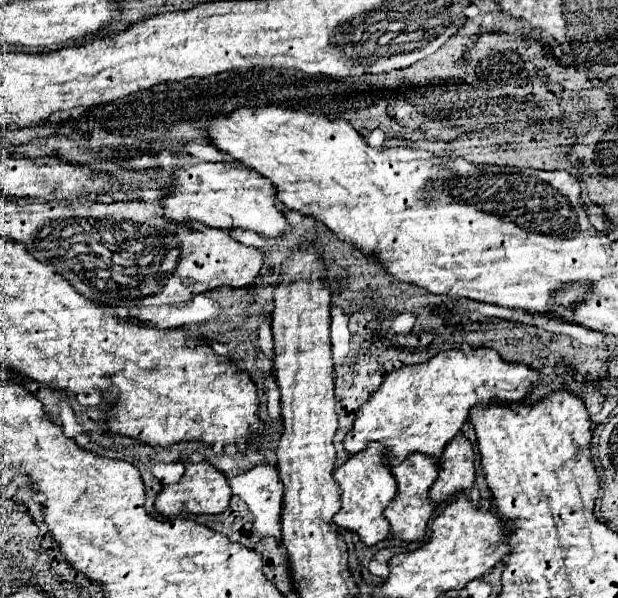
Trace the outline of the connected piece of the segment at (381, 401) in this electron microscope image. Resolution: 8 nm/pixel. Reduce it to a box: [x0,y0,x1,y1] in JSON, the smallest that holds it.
[344,348,540,466]

